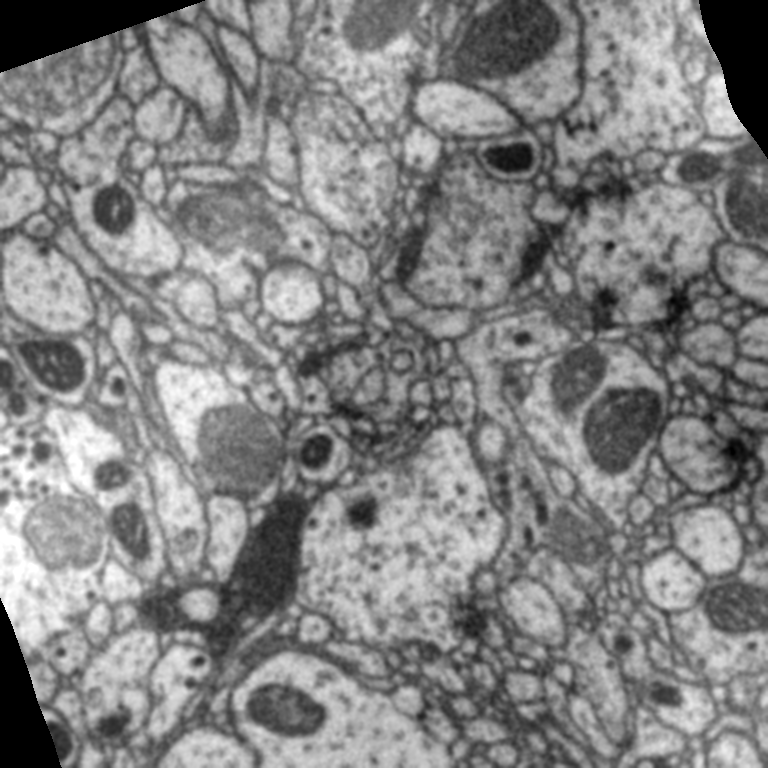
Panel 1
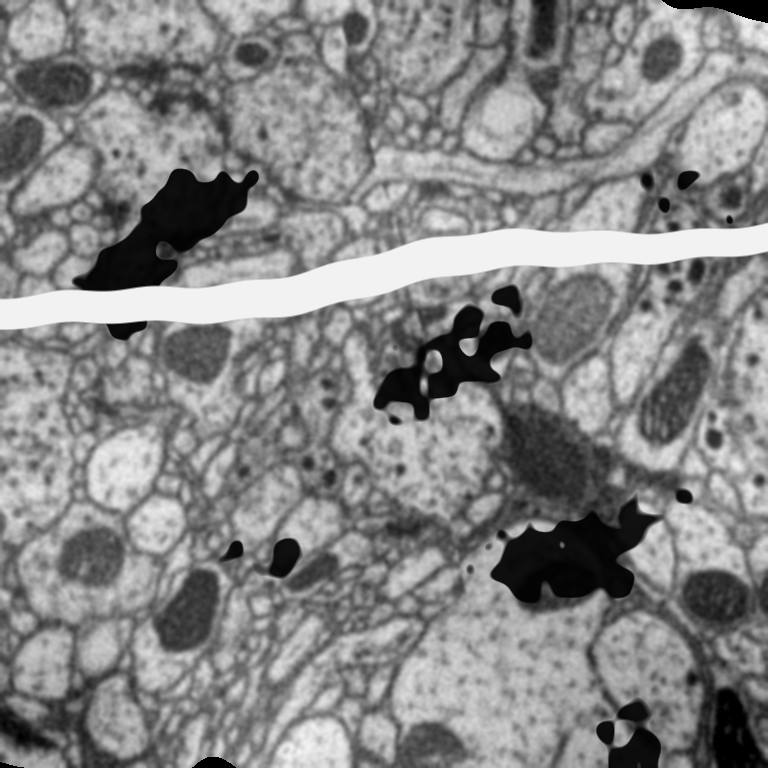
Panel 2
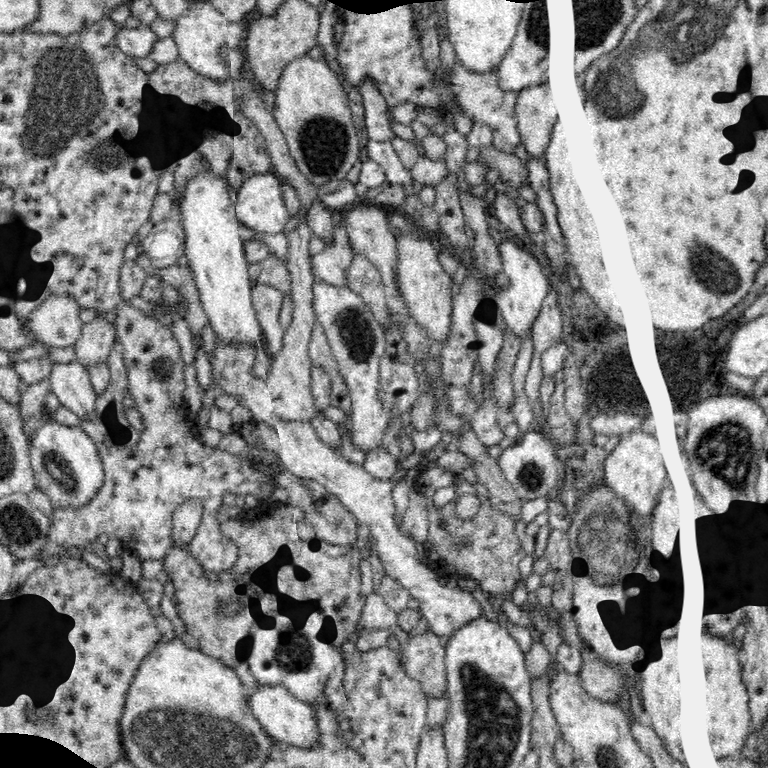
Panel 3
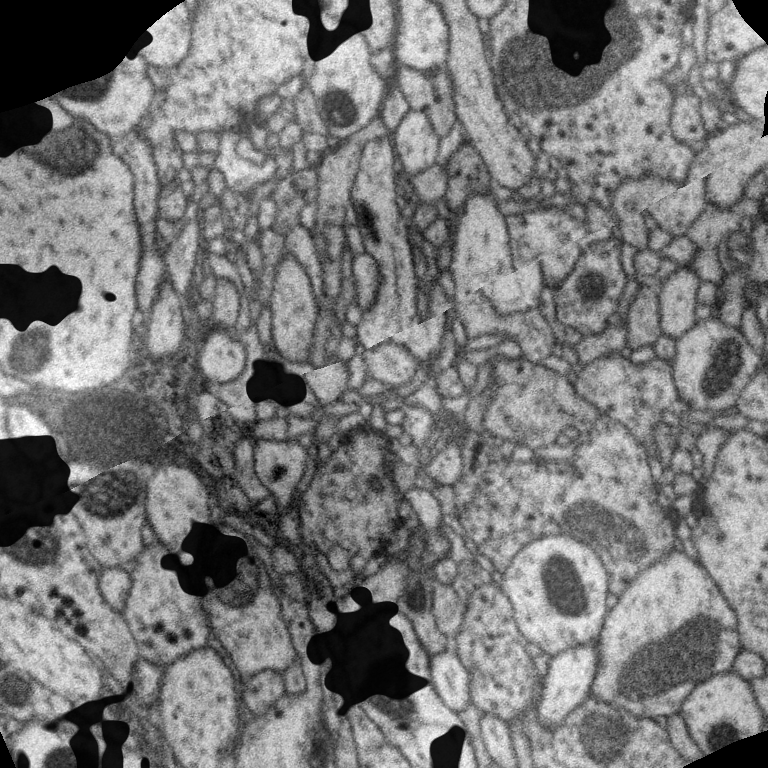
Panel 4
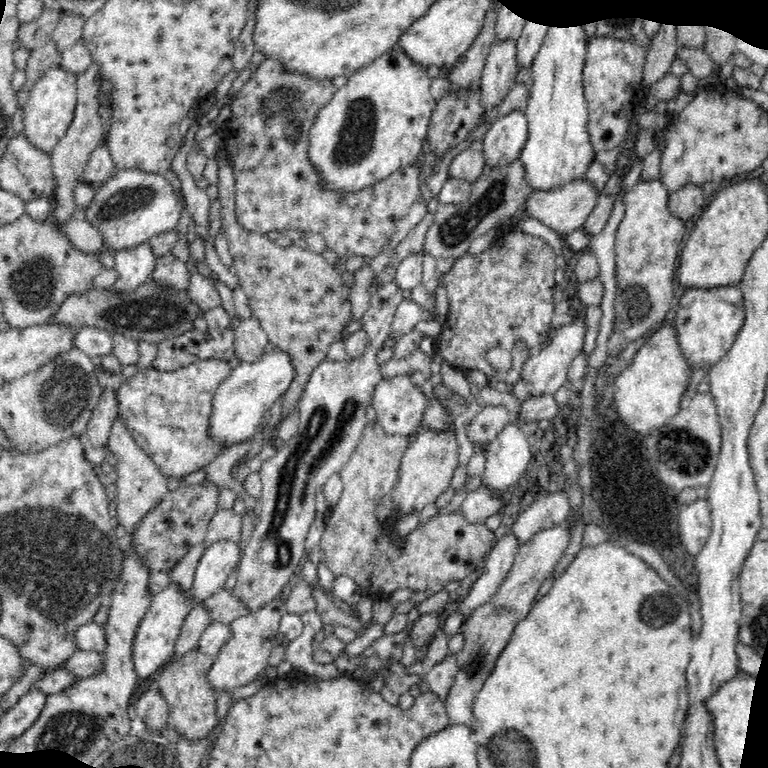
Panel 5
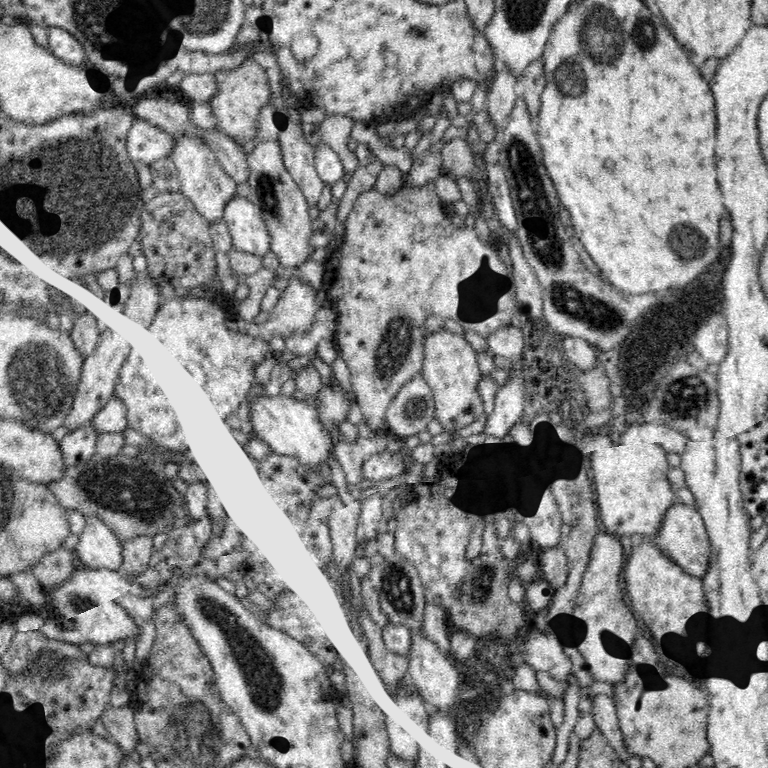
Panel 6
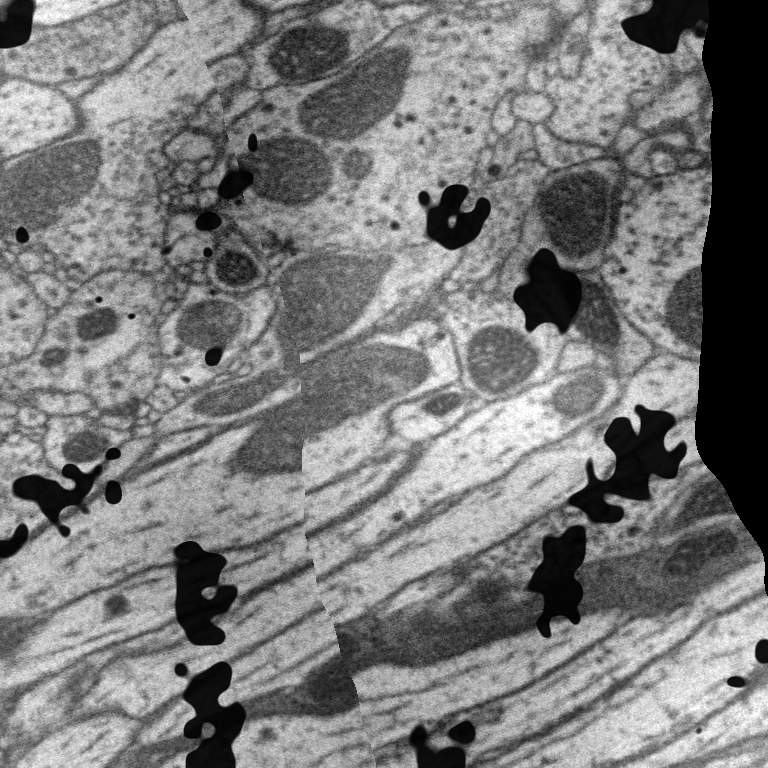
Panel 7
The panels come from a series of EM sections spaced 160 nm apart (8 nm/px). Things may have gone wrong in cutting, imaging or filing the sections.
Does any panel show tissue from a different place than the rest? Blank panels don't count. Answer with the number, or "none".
7

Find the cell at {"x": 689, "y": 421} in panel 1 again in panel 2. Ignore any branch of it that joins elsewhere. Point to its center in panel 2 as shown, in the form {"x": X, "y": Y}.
{"x": 130, "y": 384}

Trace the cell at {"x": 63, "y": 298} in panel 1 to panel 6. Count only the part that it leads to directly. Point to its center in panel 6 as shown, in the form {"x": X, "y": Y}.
{"x": 671, "y": 603}

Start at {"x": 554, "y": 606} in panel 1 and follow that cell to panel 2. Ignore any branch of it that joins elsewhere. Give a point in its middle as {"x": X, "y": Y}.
{"x": 318, "y": 521}

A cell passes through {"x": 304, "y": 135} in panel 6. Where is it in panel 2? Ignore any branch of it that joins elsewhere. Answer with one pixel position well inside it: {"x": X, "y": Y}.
{"x": 170, "y": 641}

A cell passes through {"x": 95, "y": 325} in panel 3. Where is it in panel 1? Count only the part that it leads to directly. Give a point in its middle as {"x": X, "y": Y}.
{"x": 707, "y": 342}

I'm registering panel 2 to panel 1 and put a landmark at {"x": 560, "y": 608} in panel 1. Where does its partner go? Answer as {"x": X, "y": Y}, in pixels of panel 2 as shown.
{"x": 260, "y": 539}

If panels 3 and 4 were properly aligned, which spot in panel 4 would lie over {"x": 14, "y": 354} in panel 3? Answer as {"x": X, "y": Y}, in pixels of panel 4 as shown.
{"x": 732, "y": 229}

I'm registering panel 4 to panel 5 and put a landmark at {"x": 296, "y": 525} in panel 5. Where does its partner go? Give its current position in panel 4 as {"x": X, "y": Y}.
{"x": 365, "y": 224}

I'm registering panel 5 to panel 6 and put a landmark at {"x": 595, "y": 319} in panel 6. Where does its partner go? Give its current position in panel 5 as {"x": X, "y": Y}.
{"x": 585, "y": 518}

